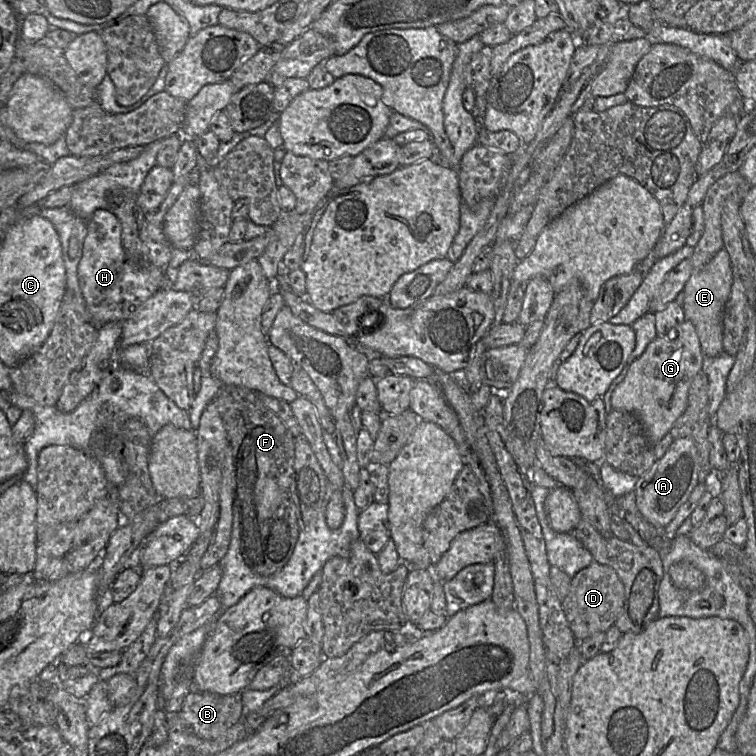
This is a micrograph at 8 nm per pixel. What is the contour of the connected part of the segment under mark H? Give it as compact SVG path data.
M97 210L88 221L88 232L83 244L77 274L79 287L92 323L98 327L108 322L123 323L158 290L170 258L172 246L163 231L163 214L145 215L144 245L149 264L136 266L126 257L121 243L122 225L111 210Z

